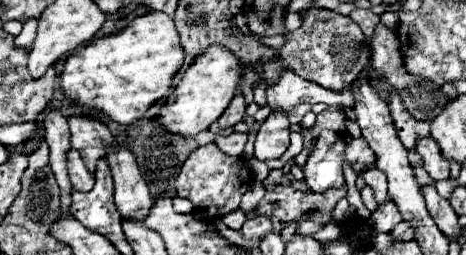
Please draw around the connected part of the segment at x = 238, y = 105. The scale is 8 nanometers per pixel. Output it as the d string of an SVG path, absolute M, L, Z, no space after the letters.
M236 95L236 97L232 99L232 103L228 105L228 109L222 113L222 117L218 119L216 127L218 127L218 129L234 127L238 121L242 121L242 117L244 117L244 111L246 111L244 97L242 97L242 95Z

